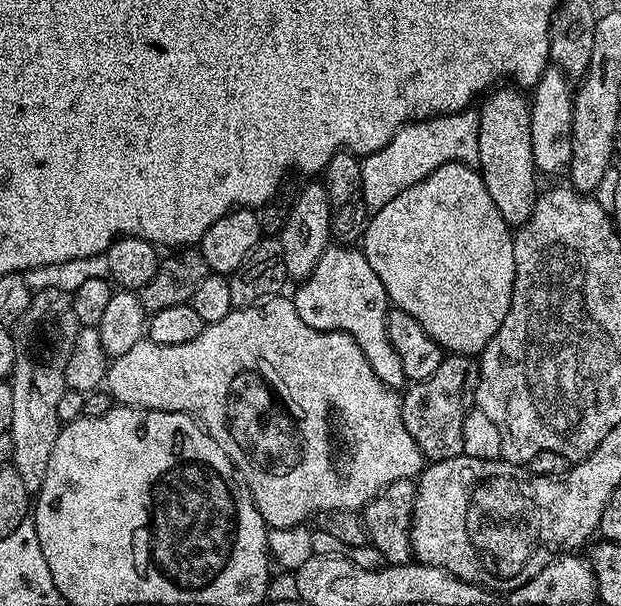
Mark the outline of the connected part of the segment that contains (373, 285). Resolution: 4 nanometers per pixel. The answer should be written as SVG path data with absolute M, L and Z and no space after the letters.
M344 243L333 244L322 259L318 259L312 274L295 288L296 294L291 294L290 300L298 311L298 319L302 319L306 327L350 335L354 343L362 347L362 355L366 355L374 375L378 375L382 383L397 391L405 388L402 362L390 344L390 335L386 335L386 315L390 308L386 287L382 287L382 279L378 279L363 251Z

